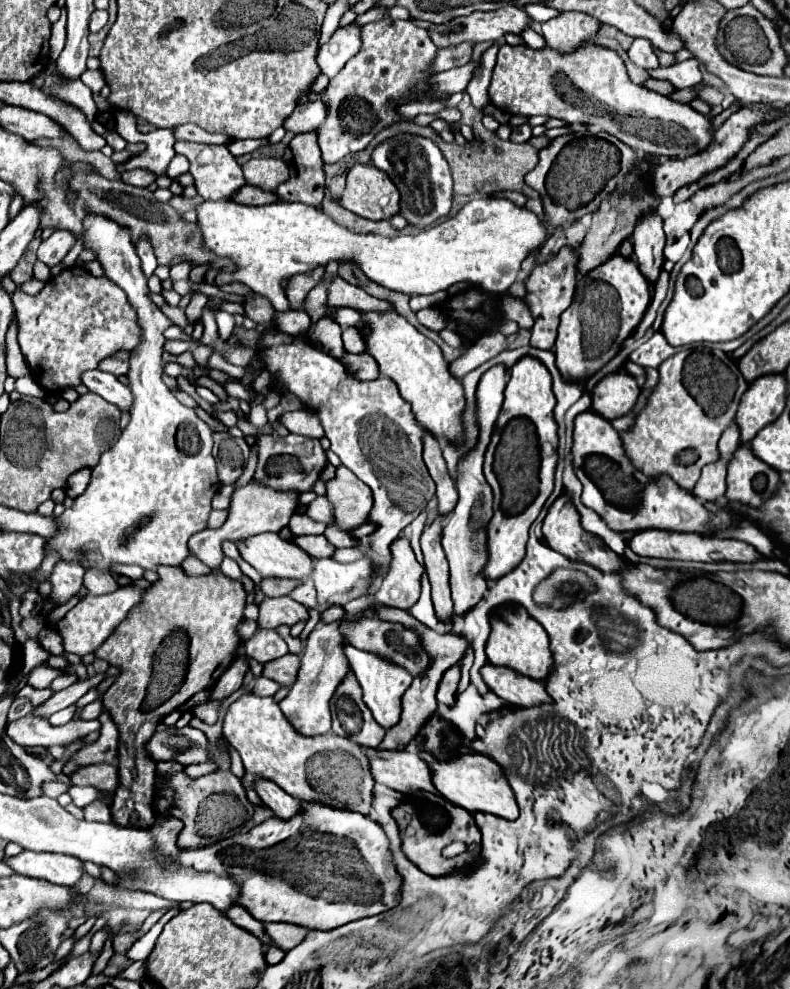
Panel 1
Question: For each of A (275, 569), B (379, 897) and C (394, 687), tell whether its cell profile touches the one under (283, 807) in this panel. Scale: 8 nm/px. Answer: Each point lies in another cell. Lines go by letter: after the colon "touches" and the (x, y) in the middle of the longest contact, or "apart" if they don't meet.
A: apart
B: touches (292, 816)
C: apart

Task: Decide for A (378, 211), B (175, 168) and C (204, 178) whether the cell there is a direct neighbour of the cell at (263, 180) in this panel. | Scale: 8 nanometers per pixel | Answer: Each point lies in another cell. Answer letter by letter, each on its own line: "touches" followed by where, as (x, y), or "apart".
A: apart
B: apart
C: touches (243, 174)

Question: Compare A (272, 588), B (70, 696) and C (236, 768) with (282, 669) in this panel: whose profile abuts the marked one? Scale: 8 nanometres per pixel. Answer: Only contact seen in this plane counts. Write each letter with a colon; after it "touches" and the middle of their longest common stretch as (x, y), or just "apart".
A: apart
B: apart
C: apart

